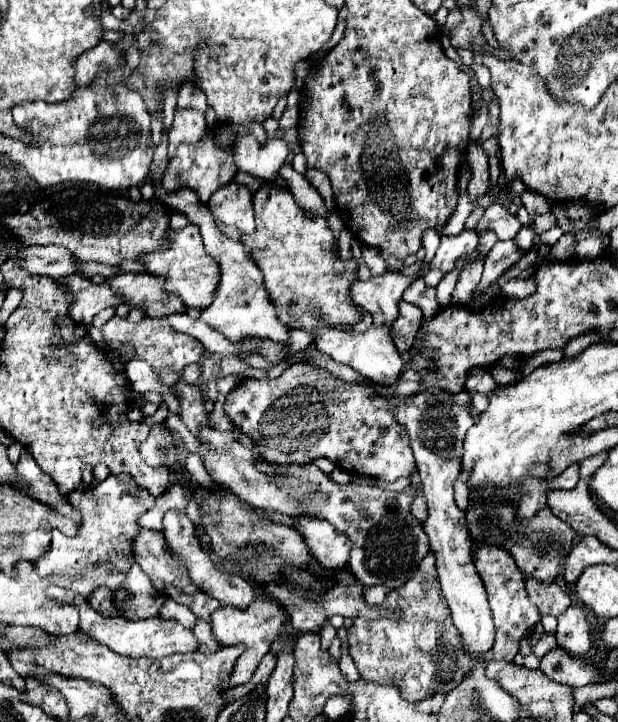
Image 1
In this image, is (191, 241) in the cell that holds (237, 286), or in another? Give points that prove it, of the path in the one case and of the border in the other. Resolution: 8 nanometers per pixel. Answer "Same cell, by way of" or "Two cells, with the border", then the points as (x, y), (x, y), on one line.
Two cells, with the border (190, 223), (196, 224), (196, 227), (200, 228), (200, 235), (202, 236), (207, 254), (219, 263), (220, 280), (215, 290), (213, 301)

